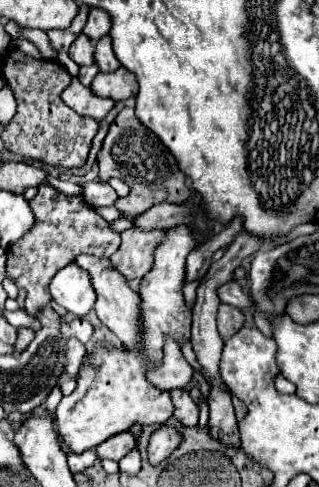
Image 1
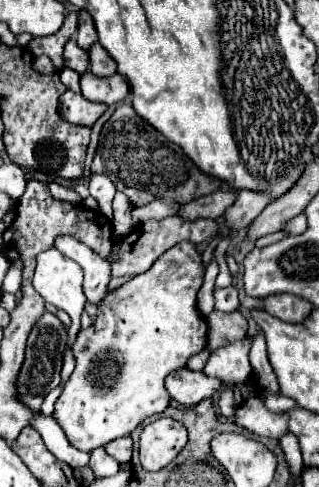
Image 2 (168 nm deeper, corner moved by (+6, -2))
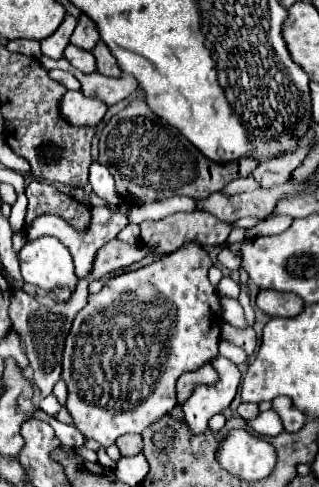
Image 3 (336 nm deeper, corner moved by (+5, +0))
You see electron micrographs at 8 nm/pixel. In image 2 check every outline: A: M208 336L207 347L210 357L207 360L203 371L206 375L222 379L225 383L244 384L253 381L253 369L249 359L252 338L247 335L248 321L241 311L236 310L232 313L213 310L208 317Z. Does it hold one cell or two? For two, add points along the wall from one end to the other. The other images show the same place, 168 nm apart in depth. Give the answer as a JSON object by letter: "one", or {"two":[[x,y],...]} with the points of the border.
{"A":{"two":[[248,336],[231,342],[228,345],[220,346],[210,352]]}}

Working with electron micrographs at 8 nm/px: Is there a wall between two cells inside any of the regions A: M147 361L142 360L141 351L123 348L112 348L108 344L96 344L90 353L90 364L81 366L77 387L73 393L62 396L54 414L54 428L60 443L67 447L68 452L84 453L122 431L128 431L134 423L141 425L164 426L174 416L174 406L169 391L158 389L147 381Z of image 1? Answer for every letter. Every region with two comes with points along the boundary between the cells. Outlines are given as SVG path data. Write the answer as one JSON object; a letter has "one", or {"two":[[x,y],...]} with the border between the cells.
{"A":"one"}

